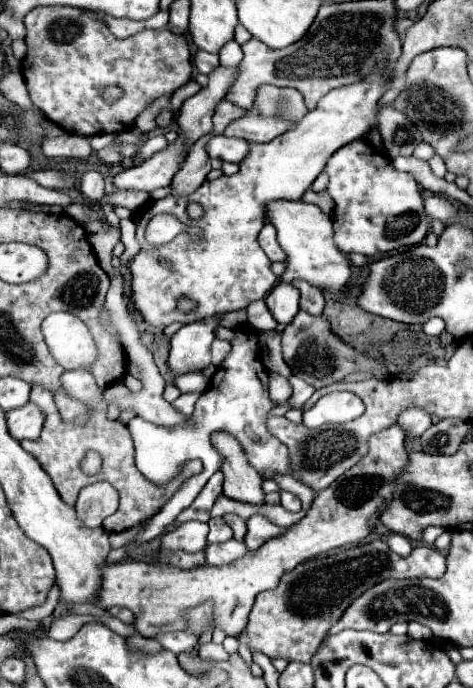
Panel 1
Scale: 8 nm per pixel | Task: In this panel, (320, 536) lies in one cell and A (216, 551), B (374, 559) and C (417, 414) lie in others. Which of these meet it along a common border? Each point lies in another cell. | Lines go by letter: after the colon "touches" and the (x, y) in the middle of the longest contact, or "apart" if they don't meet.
A: touches (226, 564)
B: touches (290, 571)
C: touches (403, 431)

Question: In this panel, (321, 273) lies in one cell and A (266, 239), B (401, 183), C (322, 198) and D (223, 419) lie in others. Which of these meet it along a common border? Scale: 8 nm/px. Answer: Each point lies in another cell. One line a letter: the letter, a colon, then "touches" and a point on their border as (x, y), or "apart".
A: touches (277, 240)
B: touches (333, 237)
C: touches (316, 205)
D: apart

